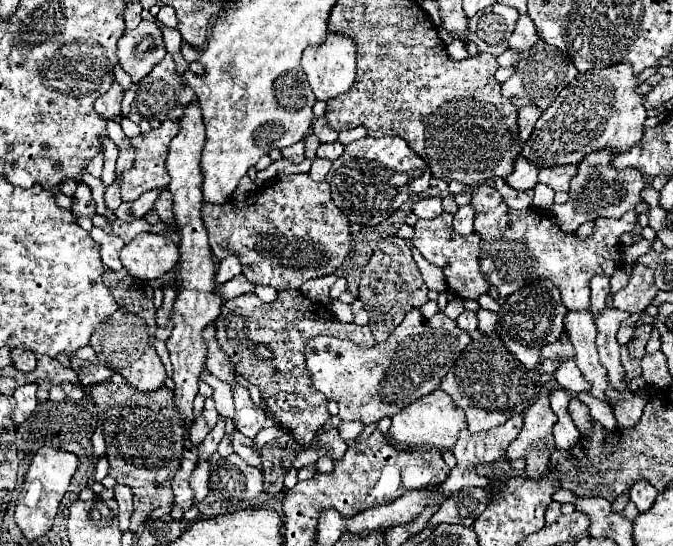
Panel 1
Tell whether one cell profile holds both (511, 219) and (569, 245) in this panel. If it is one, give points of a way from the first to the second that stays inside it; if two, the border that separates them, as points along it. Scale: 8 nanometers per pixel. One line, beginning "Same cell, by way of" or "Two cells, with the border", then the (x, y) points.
Same cell, by way of (525, 220), (532, 229)

